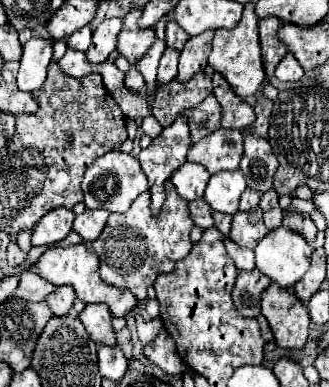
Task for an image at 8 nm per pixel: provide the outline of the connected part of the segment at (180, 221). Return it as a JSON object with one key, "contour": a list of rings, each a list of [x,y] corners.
{"contour":[[[171,181],[165,183],[165,203],[157,217],[149,213],[149,193],[145,191],[135,199],[127,213],[111,213],[107,225],[97,241],[91,243],[91,249],[99,255],[99,275],[107,285],[129,289],[137,299],[139,307],[147,301],[147,289],[155,283],[159,273],[167,273],[191,251],[189,231],[193,221],[189,217],[187,201],[181,199]]]}

